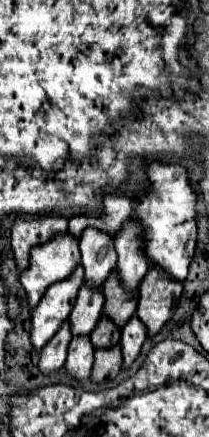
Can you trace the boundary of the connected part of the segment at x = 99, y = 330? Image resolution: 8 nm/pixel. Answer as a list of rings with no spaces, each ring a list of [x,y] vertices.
[[[106,315],[100,317],[96,329],[90,333],[94,349],[110,349],[120,341],[120,327],[116,327]]]

